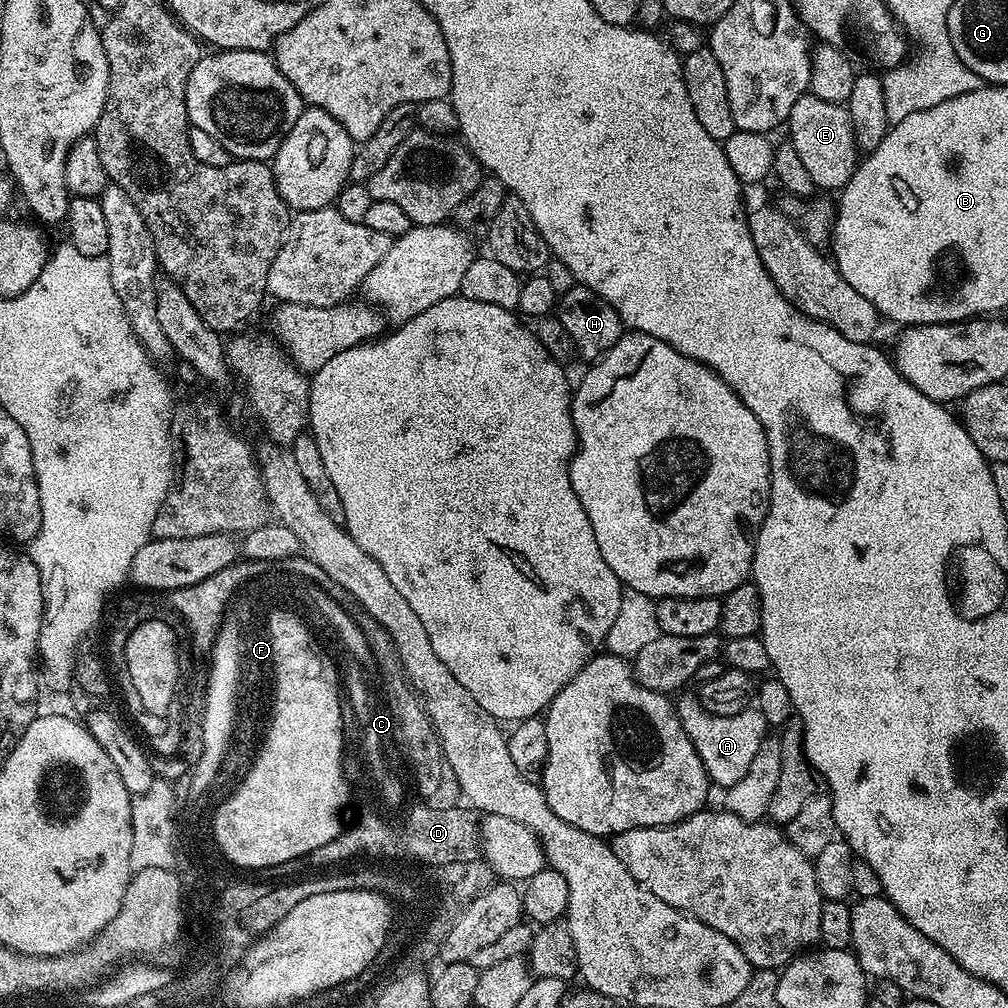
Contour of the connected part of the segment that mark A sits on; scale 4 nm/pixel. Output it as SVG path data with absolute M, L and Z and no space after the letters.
M696 694L684 696L680 701L677 699L674 707L682 730L686 730L698 758L702 758L702 766L709 781L715 787L717 784L720 790L734 786L734 782L738 782L746 775L746 770L750 770L754 757L758 754L758 746L762 746L765 736L770 732L770 725L759 708L749 706L746 710L729 716L710 714L710 710L700 705L700 697Z

